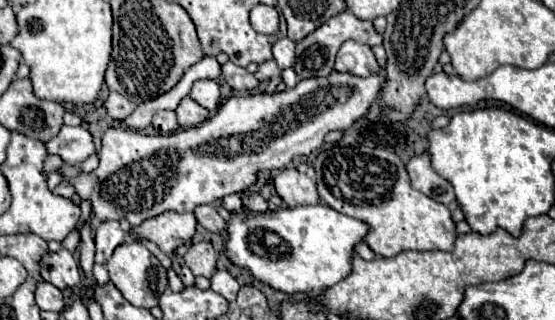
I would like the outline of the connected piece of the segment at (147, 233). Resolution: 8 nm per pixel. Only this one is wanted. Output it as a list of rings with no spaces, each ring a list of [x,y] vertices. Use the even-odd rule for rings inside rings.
[[[166,211],[132,227],[130,237],[134,241],[142,239],[152,241],[160,247],[162,253],[172,255],[180,245],[188,243],[194,237],[194,231],[196,231],[196,217],[192,211],[190,213]]]

